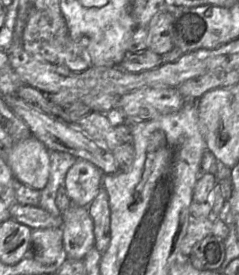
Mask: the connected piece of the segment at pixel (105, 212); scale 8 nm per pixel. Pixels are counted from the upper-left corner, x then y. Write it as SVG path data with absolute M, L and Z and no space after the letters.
M101 187L95 199L88 206L88 211L94 226L94 247L103 254L107 250L111 239L110 207L106 189Z

